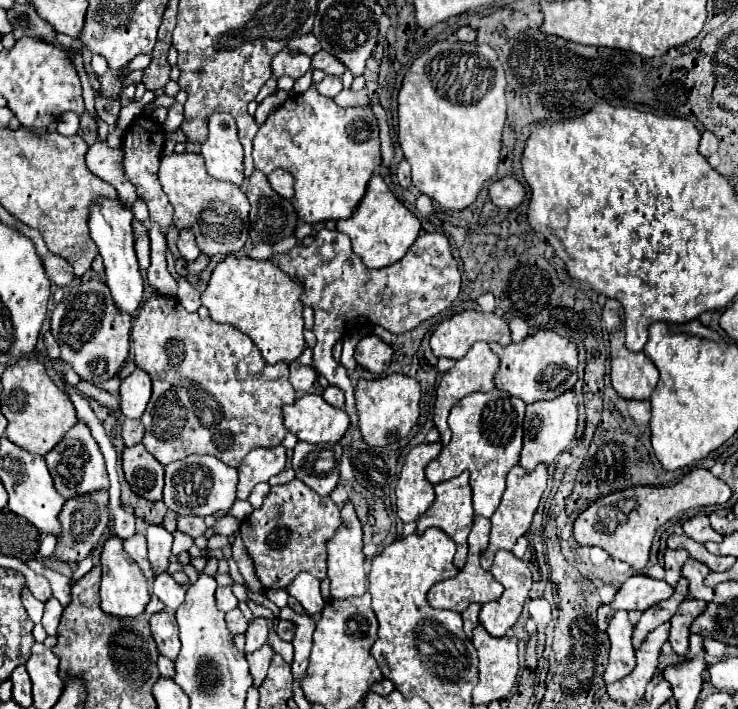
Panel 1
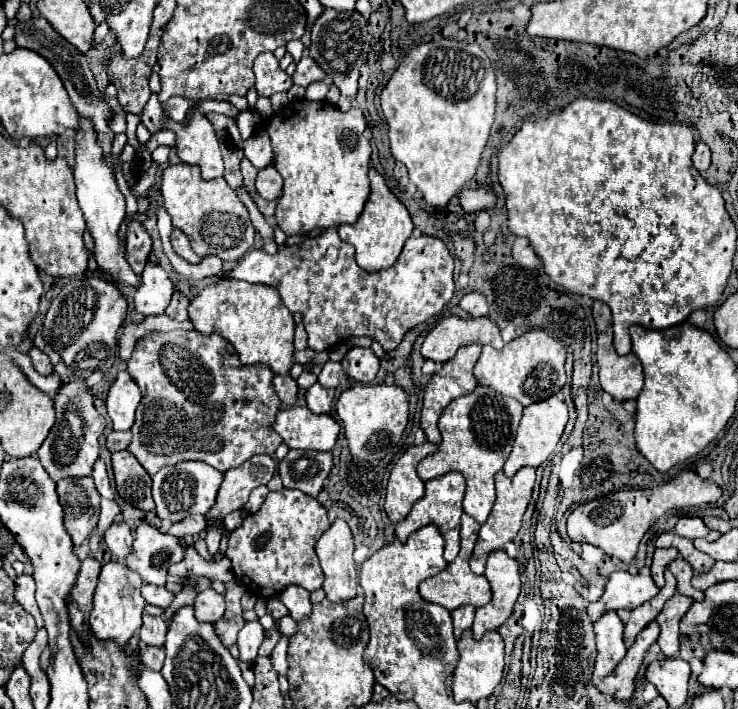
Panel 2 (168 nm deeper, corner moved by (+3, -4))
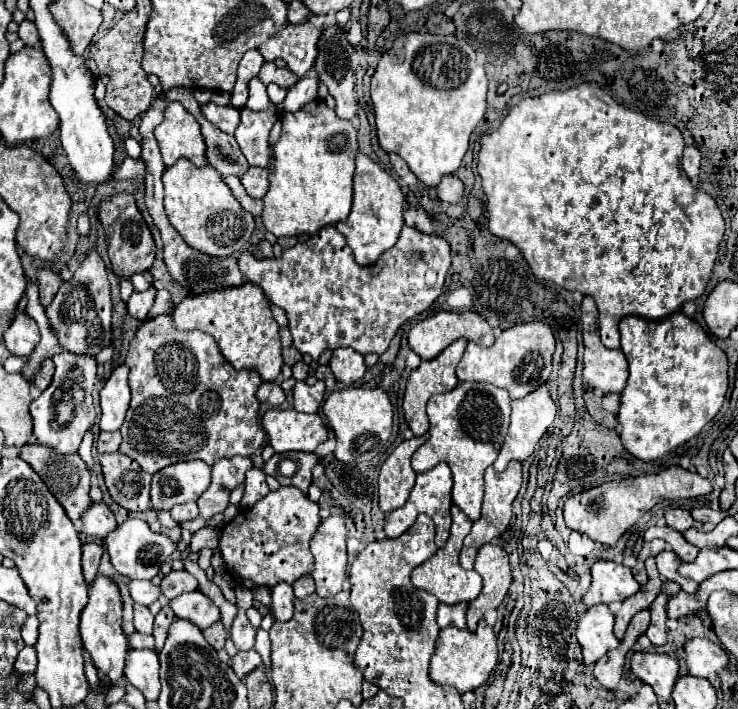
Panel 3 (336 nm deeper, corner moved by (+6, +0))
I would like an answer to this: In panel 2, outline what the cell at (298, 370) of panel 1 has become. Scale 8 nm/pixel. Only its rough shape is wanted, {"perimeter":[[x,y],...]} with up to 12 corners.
{"perimeter":[[275,375],[273,387],[285,405],[295,405],[297,383],[291,375]]}

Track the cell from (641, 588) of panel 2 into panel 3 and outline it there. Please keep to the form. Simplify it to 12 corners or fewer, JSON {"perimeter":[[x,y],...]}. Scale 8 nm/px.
{"perimeter":[[592,565],[586,607],[624,601],[640,591],[630,567]]}

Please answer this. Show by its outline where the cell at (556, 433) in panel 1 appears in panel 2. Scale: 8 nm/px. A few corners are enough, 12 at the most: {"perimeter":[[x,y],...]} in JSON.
{"perimeter":[[557,395],[523,409],[503,473],[549,461],[567,421]]}

